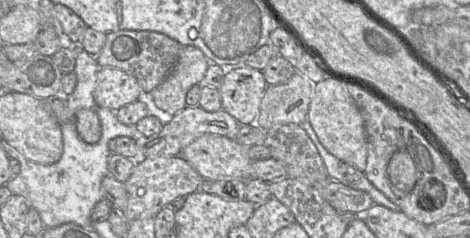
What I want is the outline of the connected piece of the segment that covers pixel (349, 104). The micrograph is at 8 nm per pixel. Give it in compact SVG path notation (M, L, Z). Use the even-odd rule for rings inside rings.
M330 77L318 82L315 85L307 119L321 144L332 155L364 172L367 163L364 121L345 83Z

